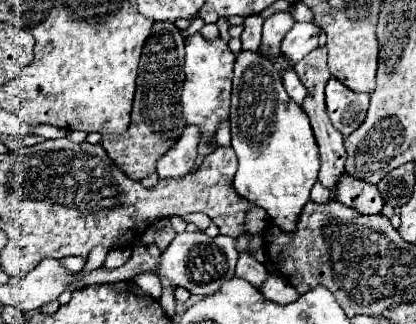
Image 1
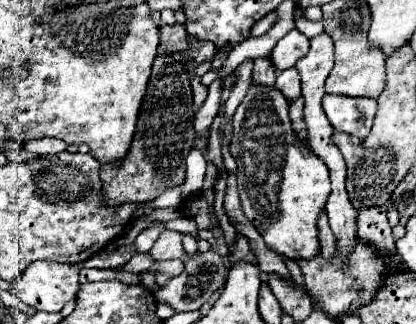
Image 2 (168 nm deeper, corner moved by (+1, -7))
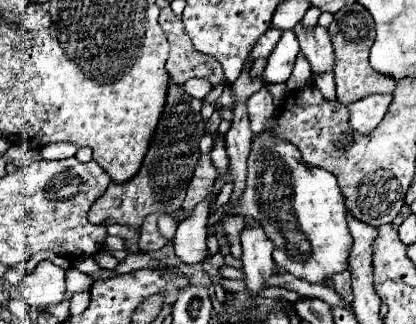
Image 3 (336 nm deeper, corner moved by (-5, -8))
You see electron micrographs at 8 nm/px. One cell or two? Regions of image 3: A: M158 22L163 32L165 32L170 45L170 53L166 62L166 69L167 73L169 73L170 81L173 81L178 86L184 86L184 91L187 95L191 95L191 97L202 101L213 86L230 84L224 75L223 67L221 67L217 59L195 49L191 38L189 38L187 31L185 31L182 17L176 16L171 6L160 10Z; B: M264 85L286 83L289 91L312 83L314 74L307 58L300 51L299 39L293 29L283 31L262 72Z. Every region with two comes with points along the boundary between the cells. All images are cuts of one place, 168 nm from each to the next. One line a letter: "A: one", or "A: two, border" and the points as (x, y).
A: two, border (184, 85), (191, 77), (200, 77), (206, 79), (212, 86)
B: two, border (299, 50), (292, 67), (286, 83)

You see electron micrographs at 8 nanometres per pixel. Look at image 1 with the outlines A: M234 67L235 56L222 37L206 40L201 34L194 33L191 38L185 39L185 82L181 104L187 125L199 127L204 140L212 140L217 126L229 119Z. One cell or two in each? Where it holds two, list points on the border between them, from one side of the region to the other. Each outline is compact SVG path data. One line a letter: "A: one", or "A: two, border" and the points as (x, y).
A: one

